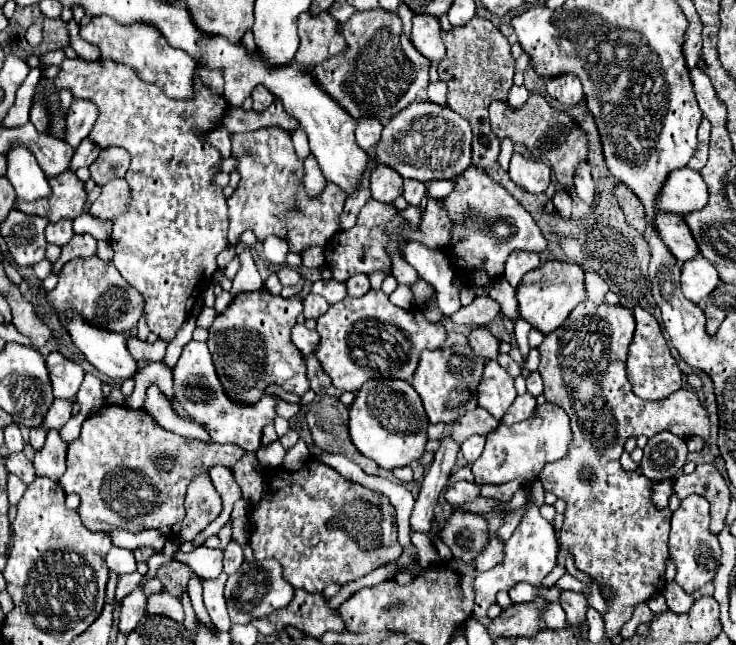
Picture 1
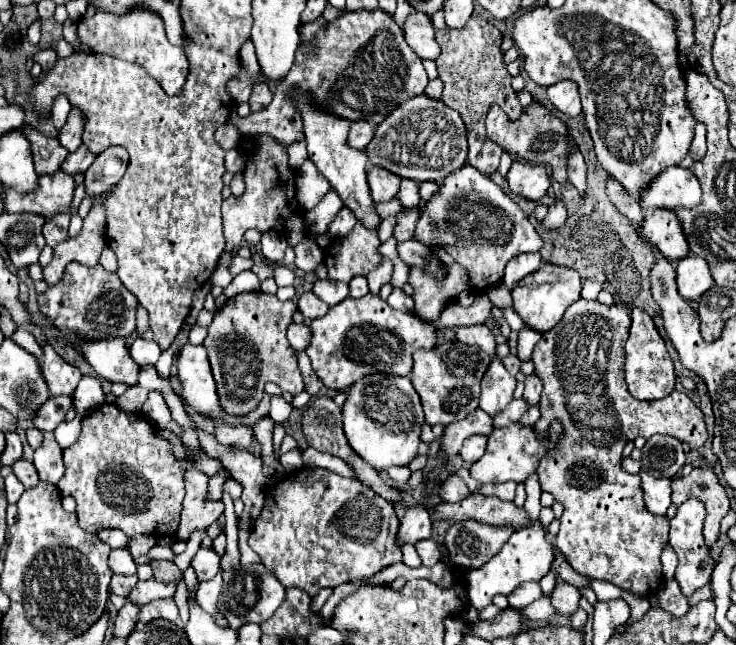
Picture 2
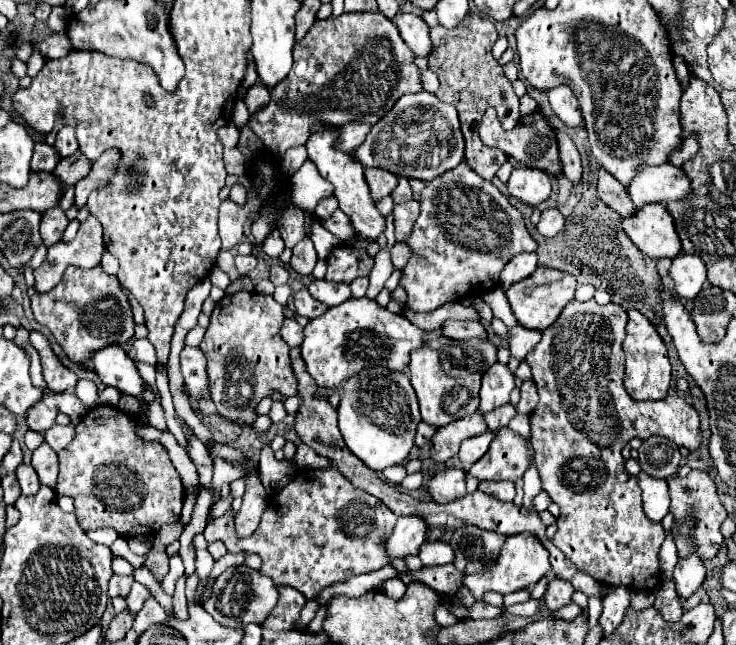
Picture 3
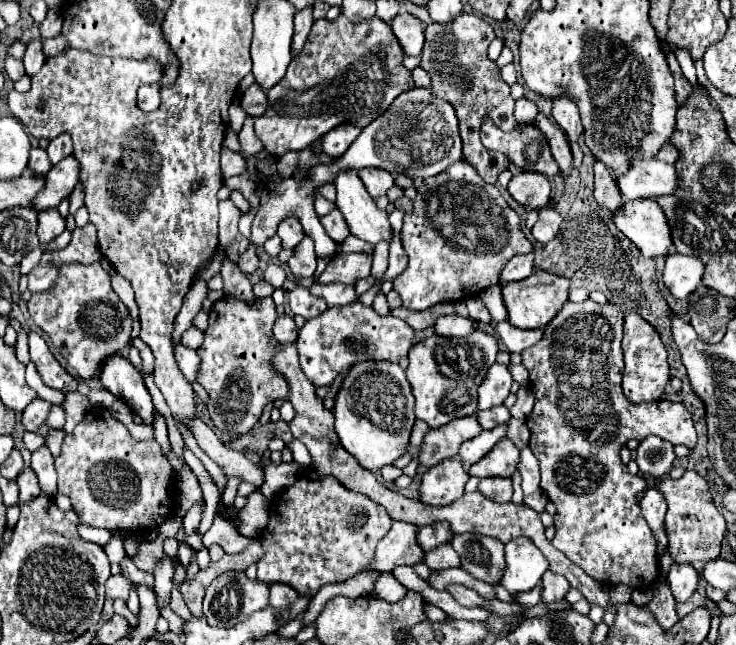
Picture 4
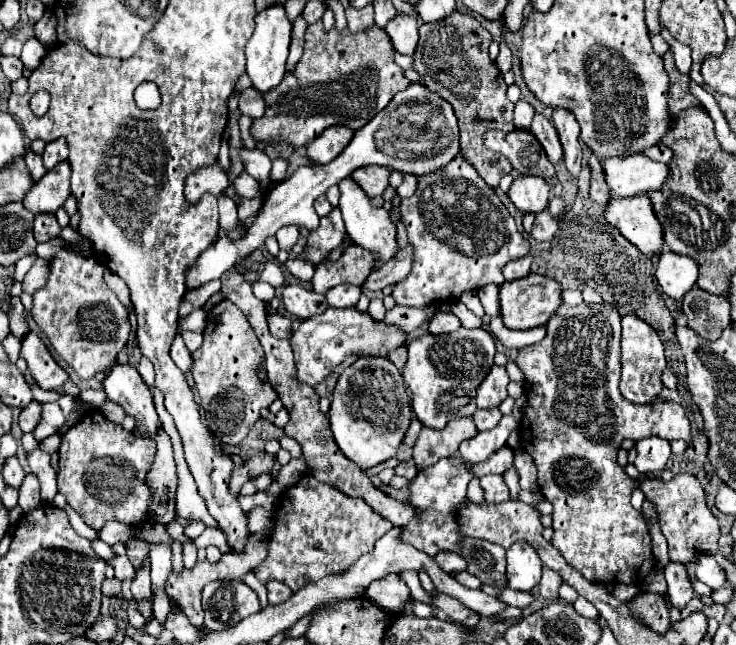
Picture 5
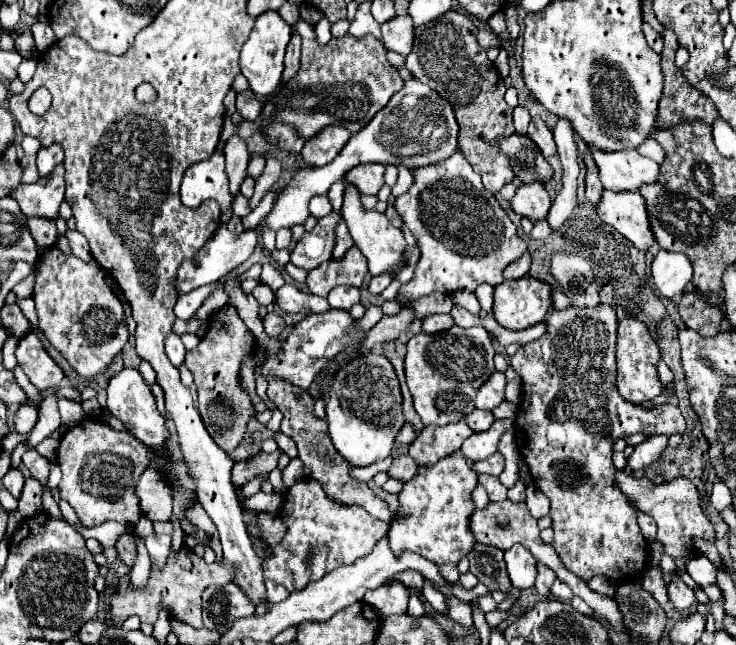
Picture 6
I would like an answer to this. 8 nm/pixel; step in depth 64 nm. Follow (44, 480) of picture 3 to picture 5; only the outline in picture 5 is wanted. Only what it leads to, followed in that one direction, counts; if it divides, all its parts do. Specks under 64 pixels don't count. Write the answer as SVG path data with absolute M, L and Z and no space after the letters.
M36 448L34 452L28 454L28 464L30 464L32 474L38 476L40 484L42 484L42 502L52 504L58 490L56 490L56 474L50 466L50 454Z

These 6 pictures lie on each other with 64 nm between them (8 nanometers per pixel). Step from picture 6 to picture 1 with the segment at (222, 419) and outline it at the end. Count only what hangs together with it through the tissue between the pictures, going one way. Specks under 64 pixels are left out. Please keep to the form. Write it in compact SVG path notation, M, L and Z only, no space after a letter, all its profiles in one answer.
M262 288L238 294L230 306L216 316L214 324L208 328L210 336L206 344L228 396L240 404L256 404L268 384L278 384L298 396L310 390L304 358L290 340L290 330L296 324L298 314L302 314L302 300L298 296L280 298Z

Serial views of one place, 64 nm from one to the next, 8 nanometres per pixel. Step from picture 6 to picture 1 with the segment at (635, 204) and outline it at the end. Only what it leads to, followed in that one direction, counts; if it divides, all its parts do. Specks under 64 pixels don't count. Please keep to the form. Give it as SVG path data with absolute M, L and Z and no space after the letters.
M658 212L652 226L656 228L656 232L660 232L660 238L664 240L666 248L672 250L672 256L676 256L676 262L682 264L700 254L682 216L676 216L670 212Z

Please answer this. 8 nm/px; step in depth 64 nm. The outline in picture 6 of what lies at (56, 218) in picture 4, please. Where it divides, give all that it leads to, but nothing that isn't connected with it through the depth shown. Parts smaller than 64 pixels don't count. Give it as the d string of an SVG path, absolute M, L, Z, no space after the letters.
M28 218L28 230L30 230L32 238L36 240L38 248L50 248L58 240L58 232L56 232L54 220Z

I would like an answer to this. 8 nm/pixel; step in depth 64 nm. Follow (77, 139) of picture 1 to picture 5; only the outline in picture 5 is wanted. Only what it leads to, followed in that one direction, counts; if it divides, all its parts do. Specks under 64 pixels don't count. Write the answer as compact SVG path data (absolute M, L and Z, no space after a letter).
M64 138L54 140L52 144L46 144L44 152L42 152L42 160L44 160L44 168L52 170L58 162L68 158L68 144Z

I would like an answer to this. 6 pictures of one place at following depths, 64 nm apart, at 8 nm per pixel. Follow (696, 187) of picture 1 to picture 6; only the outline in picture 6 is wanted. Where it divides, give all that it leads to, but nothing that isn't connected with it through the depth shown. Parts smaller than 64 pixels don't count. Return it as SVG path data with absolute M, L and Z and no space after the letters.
M596 146L588 148L592 150L604 190L638 190L642 184L652 184L658 180L660 166L654 160L640 156L636 150L604 152Z

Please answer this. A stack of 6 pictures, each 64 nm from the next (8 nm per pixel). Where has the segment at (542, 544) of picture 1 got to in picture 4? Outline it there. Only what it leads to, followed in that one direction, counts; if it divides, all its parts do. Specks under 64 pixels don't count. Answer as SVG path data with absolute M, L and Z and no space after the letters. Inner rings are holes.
M528 446L520 448L518 472L522 476L522 490L524 490L524 494L534 494L534 492L541 490L539 463L536 460L536 456L530 452ZM516 538L506 544L506 570L500 584L510 594L526 592L540 584L546 570L548 562L542 552L530 540Z

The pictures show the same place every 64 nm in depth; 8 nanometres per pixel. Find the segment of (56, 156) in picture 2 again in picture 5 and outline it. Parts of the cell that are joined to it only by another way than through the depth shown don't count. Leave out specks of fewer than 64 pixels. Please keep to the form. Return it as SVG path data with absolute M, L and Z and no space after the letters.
M26 152L26 156L24 156L24 160L26 160L26 166L28 166L28 170L32 172L32 180L40 180L44 174L46 174L46 170L44 170L44 164L42 164L42 158L40 158L40 154L34 154L34 152Z

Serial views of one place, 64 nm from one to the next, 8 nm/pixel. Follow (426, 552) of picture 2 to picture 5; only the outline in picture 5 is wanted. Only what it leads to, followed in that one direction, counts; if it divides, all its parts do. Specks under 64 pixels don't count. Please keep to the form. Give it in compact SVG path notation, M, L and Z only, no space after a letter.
M440 552L438 556L434 556L434 560L444 572L464 572L466 570L466 560L454 552Z

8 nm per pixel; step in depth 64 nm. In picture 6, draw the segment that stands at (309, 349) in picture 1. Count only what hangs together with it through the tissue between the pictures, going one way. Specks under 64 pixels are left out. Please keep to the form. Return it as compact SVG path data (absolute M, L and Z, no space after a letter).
M266 314L264 316L264 332L272 338L278 338L282 334L282 330L286 328L284 320L278 314Z

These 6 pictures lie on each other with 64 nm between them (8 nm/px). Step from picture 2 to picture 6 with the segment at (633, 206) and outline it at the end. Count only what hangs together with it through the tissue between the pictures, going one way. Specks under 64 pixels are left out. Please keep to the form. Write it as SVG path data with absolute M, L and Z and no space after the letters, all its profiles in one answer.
M590 152L584 154L584 164L586 164L586 198L592 204L598 204L600 202L600 194L602 194L602 184L600 184L598 168L596 168Z

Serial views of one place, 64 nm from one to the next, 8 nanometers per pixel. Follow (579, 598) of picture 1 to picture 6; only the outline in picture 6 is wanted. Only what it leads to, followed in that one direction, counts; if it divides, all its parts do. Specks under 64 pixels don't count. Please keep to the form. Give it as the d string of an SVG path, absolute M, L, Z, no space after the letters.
M538 564L538 576L536 576L536 584L534 584L534 588L538 590L540 596L544 596L544 598L550 596L550 586L552 586L554 578L556 578L556 574L554 574L548 566Z

